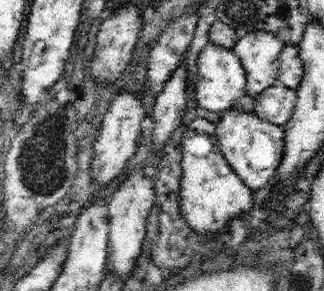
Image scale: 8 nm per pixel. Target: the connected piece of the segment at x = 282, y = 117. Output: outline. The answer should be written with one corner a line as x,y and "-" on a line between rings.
276,79
275,84
255,97
254,111
260,118
264,118
272,124
284,126
294,112
296,100
295,90
287,88
280,79

